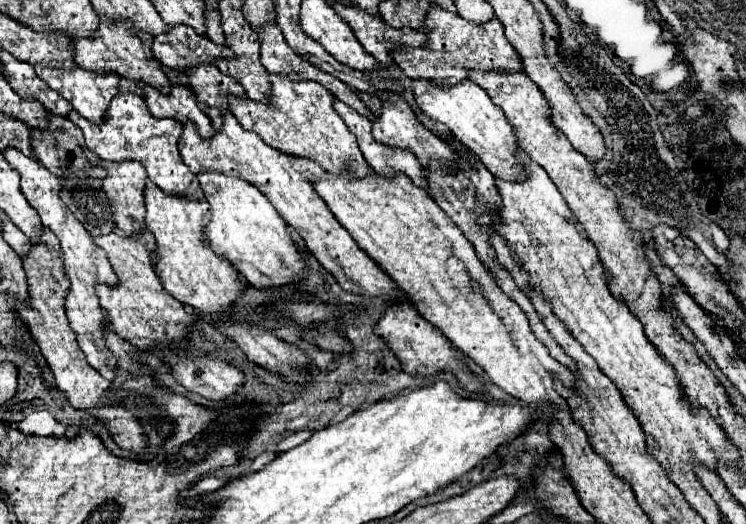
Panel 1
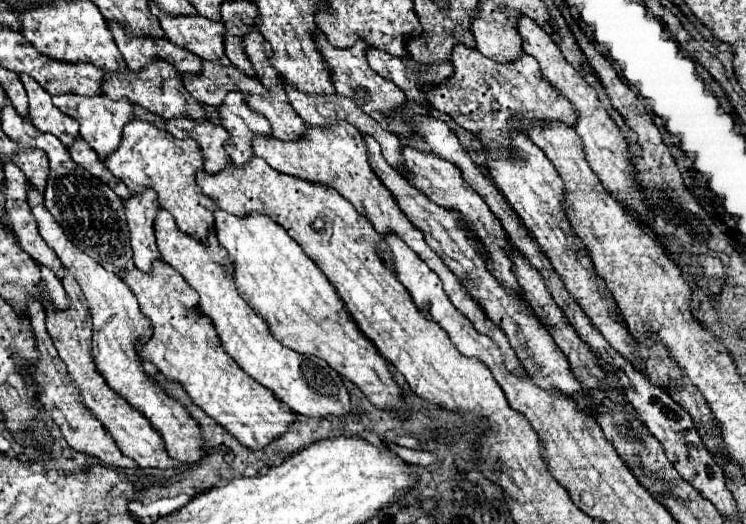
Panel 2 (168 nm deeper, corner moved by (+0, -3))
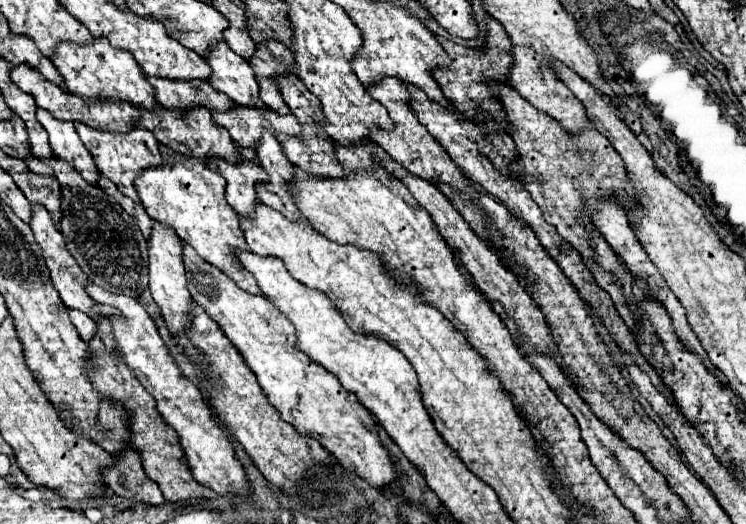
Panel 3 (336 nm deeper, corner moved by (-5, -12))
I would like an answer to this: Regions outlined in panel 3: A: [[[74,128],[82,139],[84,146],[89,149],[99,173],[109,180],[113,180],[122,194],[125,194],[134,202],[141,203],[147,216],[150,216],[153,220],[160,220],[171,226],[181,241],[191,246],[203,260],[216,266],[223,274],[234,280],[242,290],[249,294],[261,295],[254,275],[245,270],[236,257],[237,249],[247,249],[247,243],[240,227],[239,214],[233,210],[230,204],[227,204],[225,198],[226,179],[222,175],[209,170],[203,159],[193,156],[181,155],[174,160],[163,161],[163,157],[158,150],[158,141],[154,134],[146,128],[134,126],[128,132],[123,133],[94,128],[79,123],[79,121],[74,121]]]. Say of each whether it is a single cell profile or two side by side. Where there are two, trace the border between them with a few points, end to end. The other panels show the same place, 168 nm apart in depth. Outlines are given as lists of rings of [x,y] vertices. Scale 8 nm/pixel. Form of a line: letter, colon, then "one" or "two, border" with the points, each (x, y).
A: two, border (163, 161), (156, 165), (144, 167), (135, 177), (133, 187), (139, 201)

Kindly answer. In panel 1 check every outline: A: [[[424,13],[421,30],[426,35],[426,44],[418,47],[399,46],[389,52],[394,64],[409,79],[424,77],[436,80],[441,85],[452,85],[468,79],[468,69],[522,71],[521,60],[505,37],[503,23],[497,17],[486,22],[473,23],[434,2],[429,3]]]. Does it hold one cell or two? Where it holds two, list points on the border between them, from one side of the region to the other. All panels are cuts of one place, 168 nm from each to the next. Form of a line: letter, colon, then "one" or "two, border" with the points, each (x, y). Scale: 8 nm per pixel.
A: one

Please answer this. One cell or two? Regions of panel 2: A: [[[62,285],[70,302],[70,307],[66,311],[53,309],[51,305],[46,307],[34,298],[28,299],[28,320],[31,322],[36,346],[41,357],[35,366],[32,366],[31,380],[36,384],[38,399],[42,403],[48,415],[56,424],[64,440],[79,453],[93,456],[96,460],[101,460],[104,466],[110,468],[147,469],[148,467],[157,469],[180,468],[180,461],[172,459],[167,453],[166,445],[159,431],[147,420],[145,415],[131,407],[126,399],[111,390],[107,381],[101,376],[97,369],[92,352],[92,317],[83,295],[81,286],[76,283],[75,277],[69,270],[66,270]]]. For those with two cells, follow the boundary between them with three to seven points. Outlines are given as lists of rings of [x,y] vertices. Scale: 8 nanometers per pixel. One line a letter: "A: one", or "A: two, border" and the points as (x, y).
A: two, border (45, 307), (46, 331), (86, 408), (104, 426), (118, 448), (138, 466)

